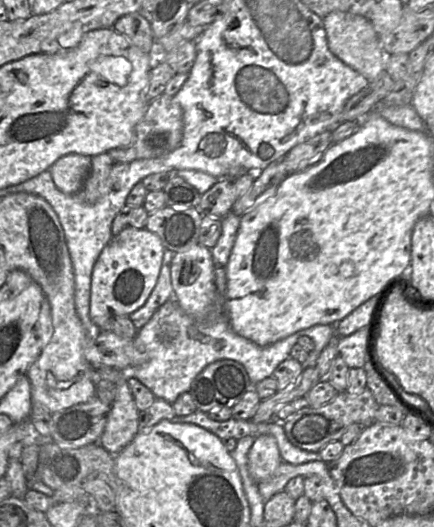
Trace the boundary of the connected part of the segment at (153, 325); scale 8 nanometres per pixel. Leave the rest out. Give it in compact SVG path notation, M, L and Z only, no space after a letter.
M164 250L159 277L152 293L141 308L128 316L138 330L134 343L145 355L145 362L123 370L122 373L126 374L127 378L138 379L156 398L173 404L182 393L190 391L194 379L207 365L229 359L242 364L255 385L270 377L281 362L290 358L291 349L301 336L307 336L314 342L314 349L302 363L302 367L305 369L316 366L322 350L334 337L335 325L314 325L272 344L258 345L232 330L225 312L225 301L218 294L217 288L212 311L204 320L197 320L188 315L173 298L171 261L174 254L170 250Z

